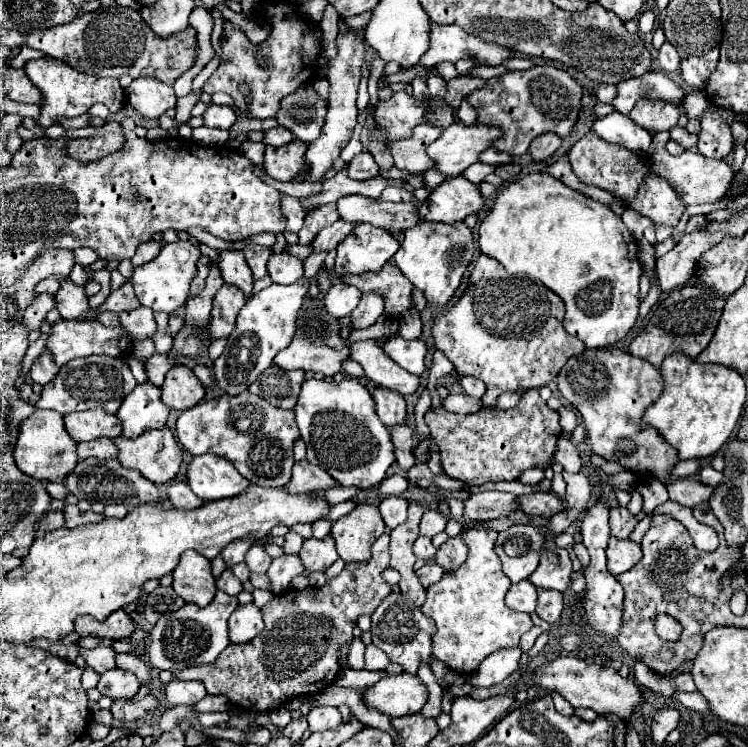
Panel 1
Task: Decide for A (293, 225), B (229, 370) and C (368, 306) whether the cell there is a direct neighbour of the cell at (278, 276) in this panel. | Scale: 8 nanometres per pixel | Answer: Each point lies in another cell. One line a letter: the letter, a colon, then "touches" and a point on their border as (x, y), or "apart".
A: apart
B: touches (288, 283)
C: apart

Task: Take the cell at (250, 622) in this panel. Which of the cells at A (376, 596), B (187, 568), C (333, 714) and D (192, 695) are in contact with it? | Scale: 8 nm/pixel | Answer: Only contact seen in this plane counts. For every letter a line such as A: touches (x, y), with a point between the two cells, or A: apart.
A: touches (256, 635)
B: apart
C: apart
D: apart

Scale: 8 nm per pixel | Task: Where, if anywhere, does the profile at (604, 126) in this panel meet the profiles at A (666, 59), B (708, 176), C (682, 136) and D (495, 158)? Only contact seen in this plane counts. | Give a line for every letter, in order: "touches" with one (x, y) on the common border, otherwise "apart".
A: apart
B: touches (650, 144)
C: apart
D: apart

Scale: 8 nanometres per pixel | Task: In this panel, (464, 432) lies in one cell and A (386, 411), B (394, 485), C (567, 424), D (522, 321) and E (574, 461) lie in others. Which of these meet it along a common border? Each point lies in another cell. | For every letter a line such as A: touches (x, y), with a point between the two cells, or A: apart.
A: apart
B: apart
C: touches (558, 421)
D: touches (528, 389)
E: touches (555, 448)

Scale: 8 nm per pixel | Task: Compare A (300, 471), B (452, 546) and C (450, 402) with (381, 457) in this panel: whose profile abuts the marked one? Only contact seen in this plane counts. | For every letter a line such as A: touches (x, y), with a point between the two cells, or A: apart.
A: touches (323, 469)
B: apart
C: apart

